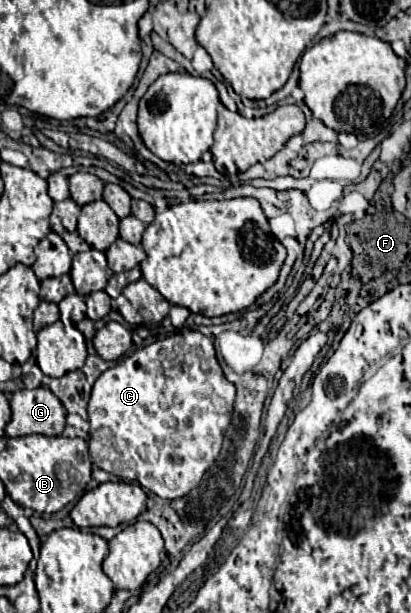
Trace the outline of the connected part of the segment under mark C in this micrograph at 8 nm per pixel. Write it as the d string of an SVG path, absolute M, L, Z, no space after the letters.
M182 330L170 338L158 340L136 350L116 366L108 368L94 382L88 402L90 422L90 458L92 464L124 478L138 482L164 500L178 500L194 490L206 470L214 464L222 450L224 430L228 430L236 402L236 386L226 380L216 358L214 338L200 330Z

